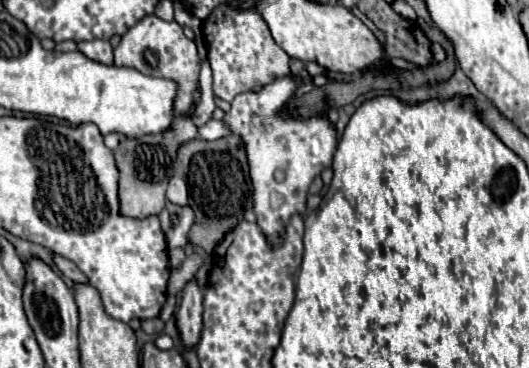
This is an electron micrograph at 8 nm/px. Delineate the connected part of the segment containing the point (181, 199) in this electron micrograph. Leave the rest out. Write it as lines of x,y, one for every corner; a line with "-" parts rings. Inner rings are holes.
173,176
169,180
169,188
167,188
167,198
177,204
177,206
185,206
187,204
187,184
183,178

